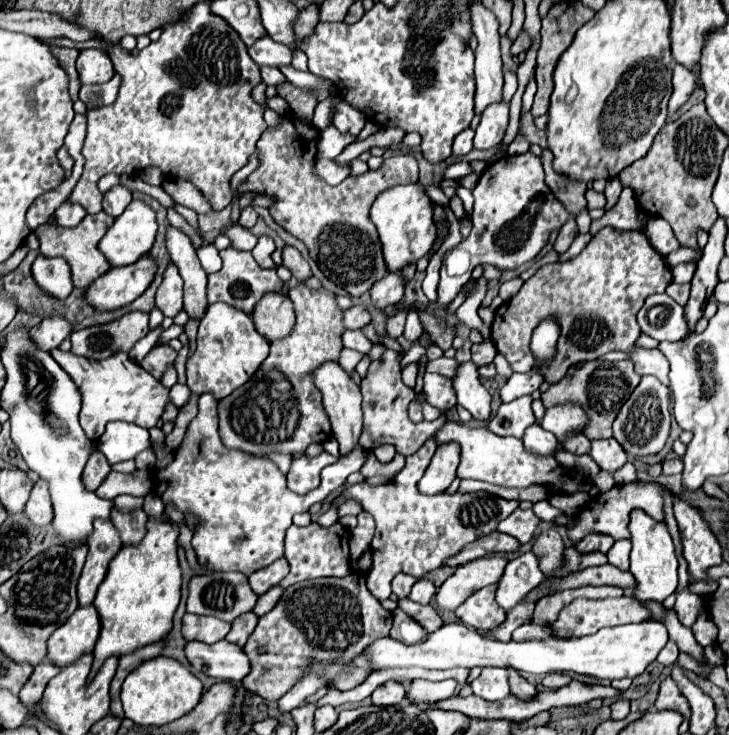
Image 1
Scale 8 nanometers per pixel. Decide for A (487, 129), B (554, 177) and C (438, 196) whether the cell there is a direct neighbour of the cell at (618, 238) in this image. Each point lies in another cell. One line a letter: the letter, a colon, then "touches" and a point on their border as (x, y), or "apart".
A: apart
B: apart
C: apart

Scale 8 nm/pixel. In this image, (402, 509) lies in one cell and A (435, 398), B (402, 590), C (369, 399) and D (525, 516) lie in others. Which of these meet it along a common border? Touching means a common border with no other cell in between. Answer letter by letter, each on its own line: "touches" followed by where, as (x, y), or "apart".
A: apart
B: touches (399, 573)
C: touches (420, 446)
D: touches (506, 517)

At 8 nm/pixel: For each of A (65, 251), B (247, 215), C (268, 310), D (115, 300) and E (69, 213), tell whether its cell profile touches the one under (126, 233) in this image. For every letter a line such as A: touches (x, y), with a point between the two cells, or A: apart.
A: touches (100, 240)
B: apart
C: apart
D: touches (129, 263)
E: apart

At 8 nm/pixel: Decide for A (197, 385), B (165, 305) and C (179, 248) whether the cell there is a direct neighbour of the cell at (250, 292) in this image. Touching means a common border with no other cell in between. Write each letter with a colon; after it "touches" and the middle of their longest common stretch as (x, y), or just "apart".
A: touches (232, 306)
B: apart
C: touches (205, 290)

